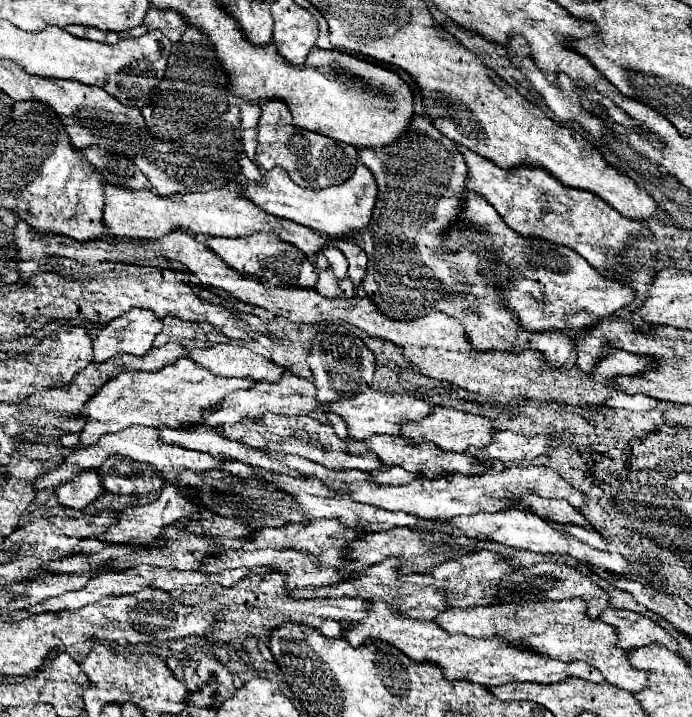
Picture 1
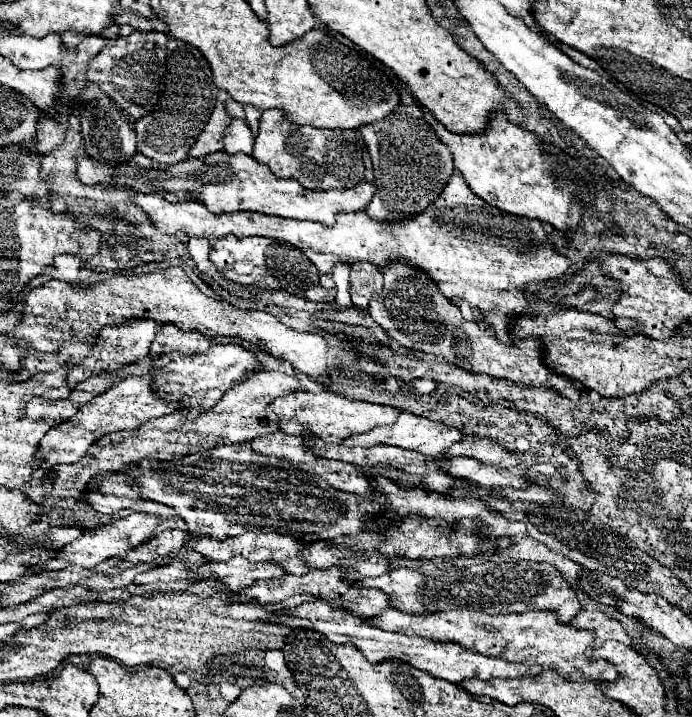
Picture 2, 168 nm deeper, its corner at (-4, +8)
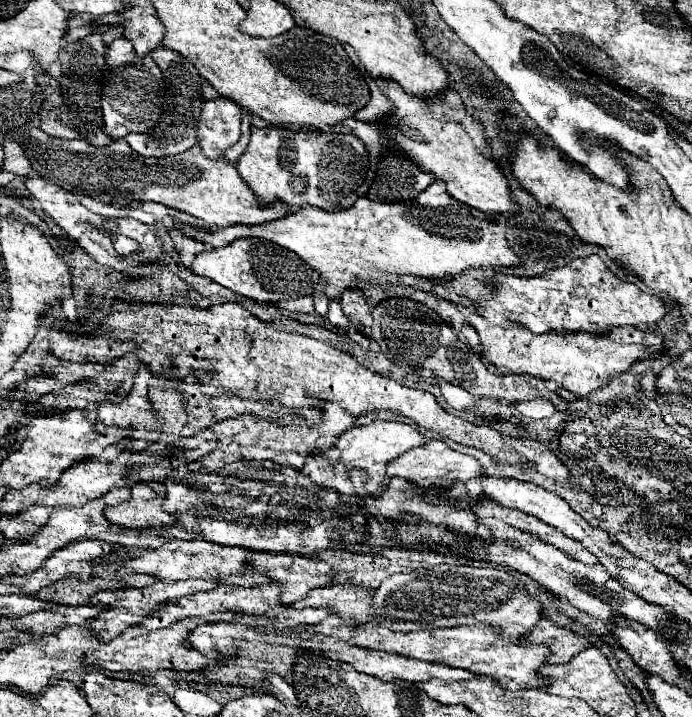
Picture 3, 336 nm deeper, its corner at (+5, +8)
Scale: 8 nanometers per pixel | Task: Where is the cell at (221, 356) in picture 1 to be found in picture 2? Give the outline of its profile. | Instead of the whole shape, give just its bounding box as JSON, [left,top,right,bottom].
[153,343,261,419]

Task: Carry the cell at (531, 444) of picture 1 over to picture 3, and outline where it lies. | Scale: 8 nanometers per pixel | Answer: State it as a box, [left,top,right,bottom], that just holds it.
[386,441,480,491]

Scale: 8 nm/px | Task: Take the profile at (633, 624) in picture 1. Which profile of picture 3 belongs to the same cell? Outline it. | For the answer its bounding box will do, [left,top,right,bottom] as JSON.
[522,619,590,665]

